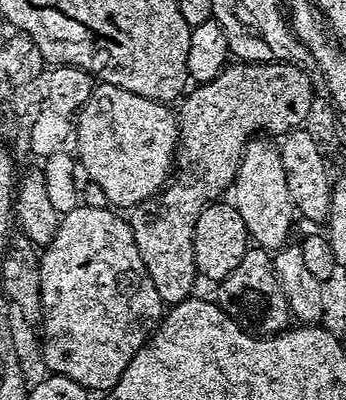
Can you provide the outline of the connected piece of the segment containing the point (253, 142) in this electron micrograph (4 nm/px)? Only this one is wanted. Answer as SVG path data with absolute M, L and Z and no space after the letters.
M265 136L250 138L245 146L245 155L237 169L231 187L233 207L243 216L250 239L260 249L276 252L290 241L289 229L293 226L295 211L287 188L287 172L283 172L280 149Z

